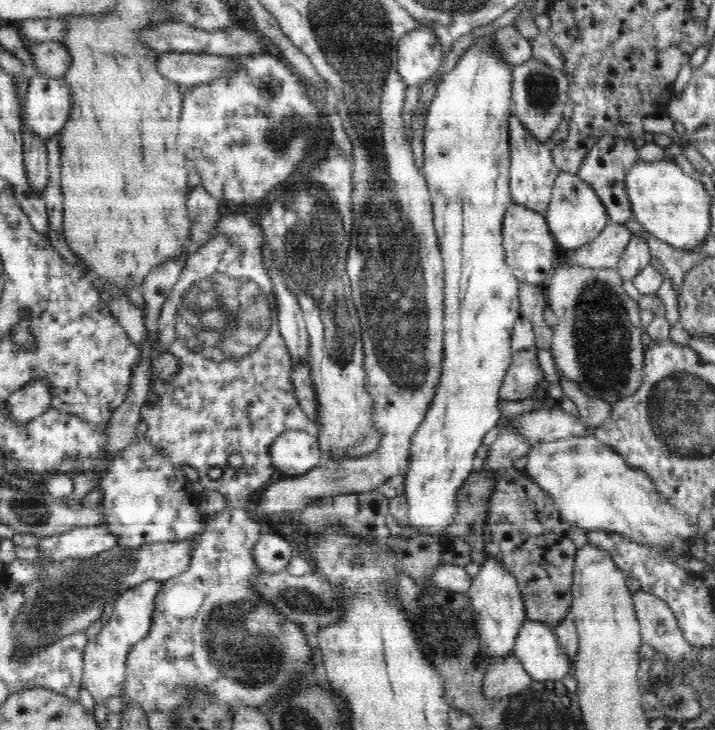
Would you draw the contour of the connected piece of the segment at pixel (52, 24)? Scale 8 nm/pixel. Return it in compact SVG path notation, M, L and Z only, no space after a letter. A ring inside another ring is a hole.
M34 18L34 20L16 20L10 25L15 26L26 43L43 43L58 41L65 35L63 19Z

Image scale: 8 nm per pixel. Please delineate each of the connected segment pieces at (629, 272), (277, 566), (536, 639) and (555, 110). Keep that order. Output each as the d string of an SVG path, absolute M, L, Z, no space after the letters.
M632 233L632 238L628 242L628 246L619 257L616 266L622 280L630 280L648 266L651 259L651 252L648 243L643 236L637 236Z
M262 533L252 556L256 567L263 573L278 573L286 569L292 558L293 543L275 533Z
M527 619L520 626L512 652L533 680L562 680L572 669L570 657L560 649L556 633L540 621Z
M534 58L527 60L512 69L512 112L534 138L549 145L551 134L564 118L564 106L569 100L570 88L570 83L562 71Z

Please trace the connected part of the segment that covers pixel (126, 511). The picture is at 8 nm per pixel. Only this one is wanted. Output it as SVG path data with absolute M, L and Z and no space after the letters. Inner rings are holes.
M139 429L137 438L132 440L126 450L118 452L108 466L108 472L100 476L96 482L98 491L102 492L101 505L104 515L100 527L108 527L116 535L117 544L120 547L136 548L146 543L163 543L164 541L181 541L194 537L204 530L204 515L200 512L198 498L194 494L194 486L181 467L174 466L167 456L149 444L146 432Z

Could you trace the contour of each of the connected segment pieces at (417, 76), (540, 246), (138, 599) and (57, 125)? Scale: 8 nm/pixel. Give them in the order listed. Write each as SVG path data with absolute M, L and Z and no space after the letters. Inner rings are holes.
M416 28L402 36L398 42L398 72L401 80L408 85L420 86L430 76L434 76L442 62L442 43L430 28Z
M512 202L503 218L502 236L506 264L519 283L544 287L553 275L553 269L558 259L554 238L548 228L545 215Z
M146 580L128 588L113 601L113 612L102 630L89 640L83 654L82 684L90 692L97 704L105 704L110 696L123 696L126 676L126 660L131 648L148 634L154 616L154 600L162 583Z
M38 74L29 77L28 93L23 102L23 118L25 129L33 132L46 142L48 138L60 134L64 124L68 122L71 108L70 87L63 78L46 78Z

